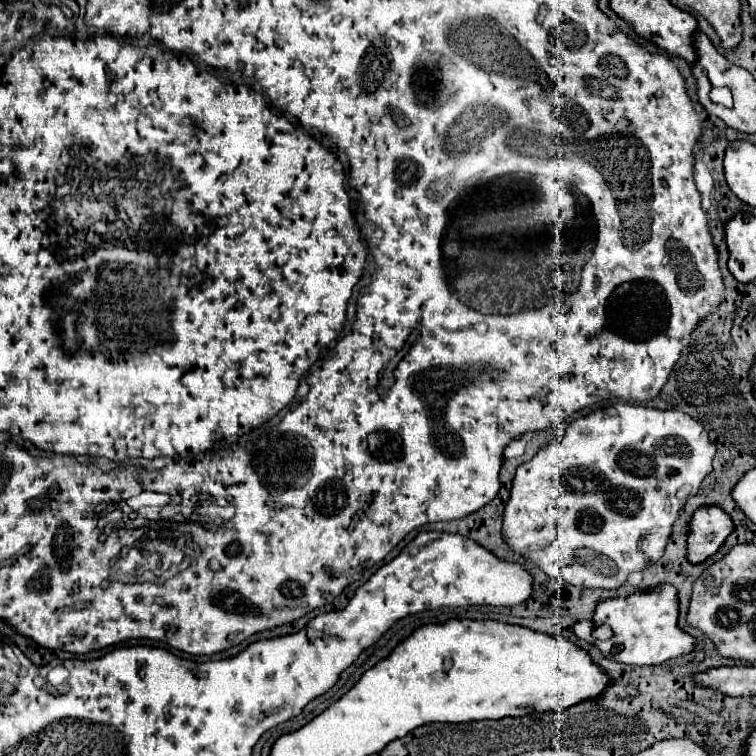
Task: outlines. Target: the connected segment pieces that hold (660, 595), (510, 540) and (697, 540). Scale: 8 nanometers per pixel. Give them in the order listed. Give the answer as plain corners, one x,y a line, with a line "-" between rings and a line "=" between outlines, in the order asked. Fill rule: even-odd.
660,584
652,590
636,592
626,598
602,600
600,604
596,604
592,620
576,622
572,626
572,630
580,640
594,644
610,660
616,660
622,664
646,666
646,664
662,664
666,660
684,656
694,648
694,638
690,638
686,632
682,632
678,628
676,620
678,620
676,588
668,586
668,584
-
600,624
610,626
612,636
608,640
596,640
592,636
592,630
=
616,402
616,416
608,414
594,414
590,412
588,416
576,418
568,428
566,434
560,438
550,440
546,446
542,446
532,460
524,462
518,466
514,478
512,478
512,488
510,488
510,498
504,508
504,524
502,524
502,536
508,544
508,548
524,558
528,558
532,564
536,564
548,578
552,580
564,580
572,586
584,586
584,588
604,588
612,590
618,588
626,582
626,576
636,570
644,570
646,564
656,562
664,546
668,542
668,536
672,532
672,524
678,518
678,510
684,506
686,498
678,498
678,490
682,486
698,488
706,474
712,470
712,458
716,454
716,446
708,440
706,430
702,424
692,420
684,412
674,412
674,410
658,410
650,406
634,406
628,402
=
718,506
696,508
690,520
690,532
686,538
686,558
694,564
712,556
726,536
734,530
734,524
726,512

